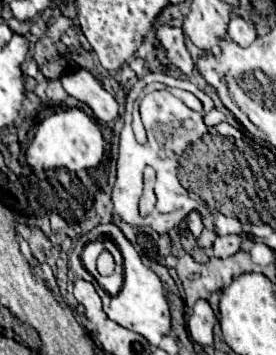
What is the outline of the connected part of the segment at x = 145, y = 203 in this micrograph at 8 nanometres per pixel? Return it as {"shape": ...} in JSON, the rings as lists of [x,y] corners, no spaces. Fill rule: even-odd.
{"shape":[[[144,177],[144,193],[140,197],[140,215],[148,215],[156,205],[154,181],[156,181],[156,177]]]}

